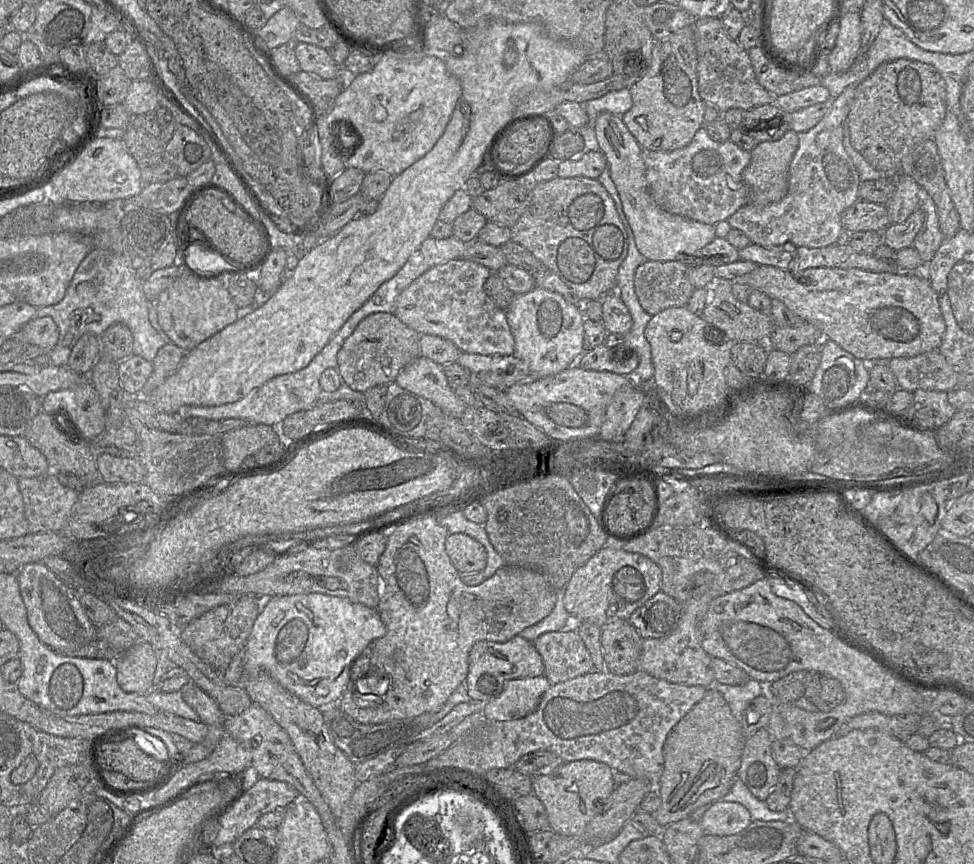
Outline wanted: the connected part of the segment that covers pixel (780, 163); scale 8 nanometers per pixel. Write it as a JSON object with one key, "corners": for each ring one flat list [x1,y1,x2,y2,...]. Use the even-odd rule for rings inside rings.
{"corners":[[789,129,777,141,761,142,750,151,751,161,742,172,742,179,749,189,749,203,766,206,780,201,788,190,788,175,791,160,798,148,798,134]]}

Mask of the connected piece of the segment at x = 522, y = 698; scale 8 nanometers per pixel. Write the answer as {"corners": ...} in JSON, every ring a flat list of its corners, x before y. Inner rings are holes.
{"corners":[[545,675,508,681,501,694,481,705,489,721,511,721,535,711,551,683]]}

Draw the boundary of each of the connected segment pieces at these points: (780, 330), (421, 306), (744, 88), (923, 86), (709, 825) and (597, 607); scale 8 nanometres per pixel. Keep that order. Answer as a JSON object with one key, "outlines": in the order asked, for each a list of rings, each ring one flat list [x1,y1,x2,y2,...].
{"outlines":[[[805,322,799,327,775,327,769,336,769,347,791,355,803,346,822,346,826,341,815,326]],[[462,258,437,265,402,291,397,300,394,315,421,335,435,335,452,341,461,352,480,355,513,355,515,341,505,311,500,309,484,291,484,283,490,274,491,271,487,267]],[[696,18,693,27,698,57,698,91,705,103,716,105,721,113,731,108,747,111,753,107,774,104,777,95,759,84,748,50,728,36,722,18]],[[906,58,885,62,857,85,847,117,851,144,883,177,895,179,900,175,903,158,924,140,934,138,946,113,946,84,934,66]],[[718,800,709,805,699,823,705,834,735,835,752,822,751,814,742,804]],[[604,546,586,563,577,568,565,585,563,604,577,622,590,622,599,627,614,620,628,620,631,614,661,591,662,570,648,557,613,546]]]}

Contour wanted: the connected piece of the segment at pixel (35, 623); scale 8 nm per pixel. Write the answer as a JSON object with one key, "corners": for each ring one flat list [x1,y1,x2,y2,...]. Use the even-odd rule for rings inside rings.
{"corners":[[42,562,26,564,16,575,29,625,45,645,59,654,71,655,97,639,97,626,87,617,76,590,66,585,46,565]]}

